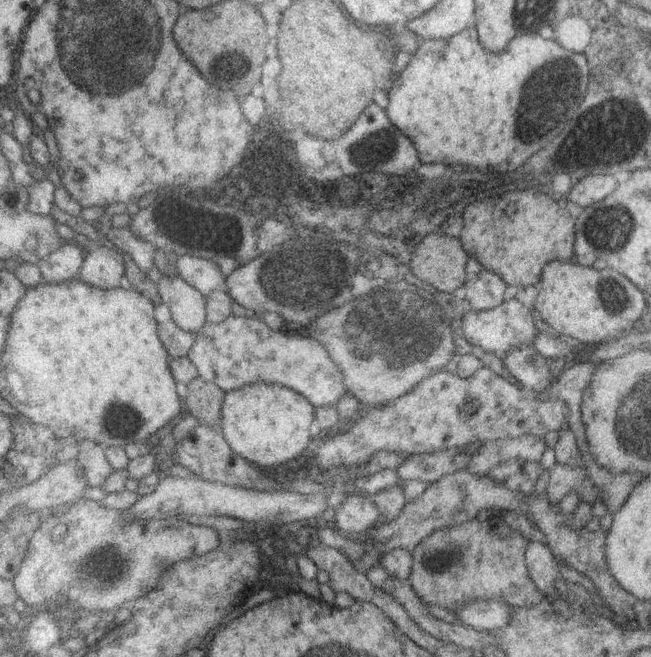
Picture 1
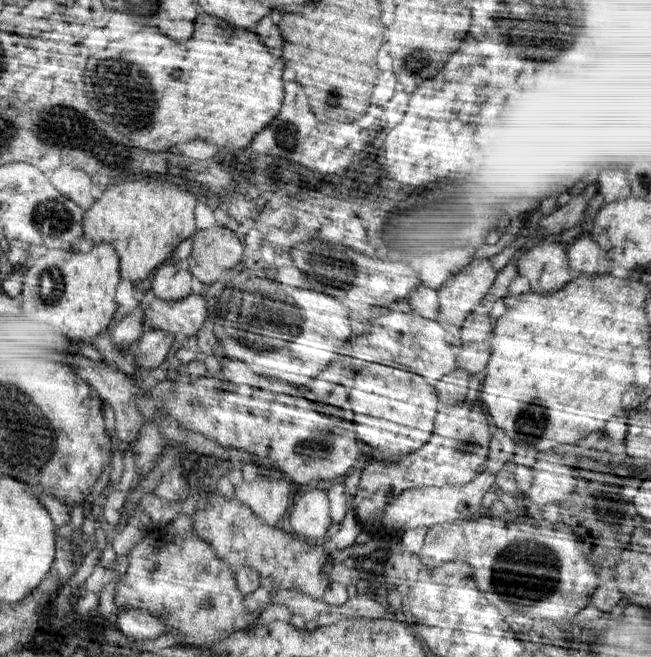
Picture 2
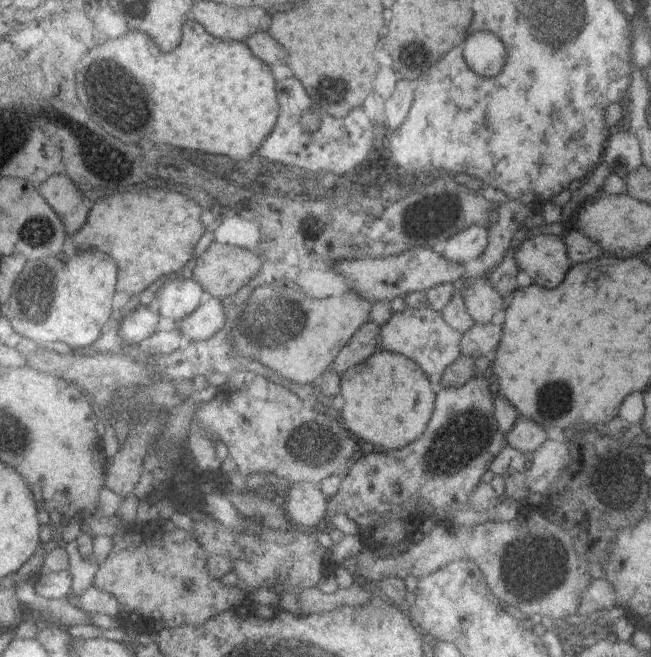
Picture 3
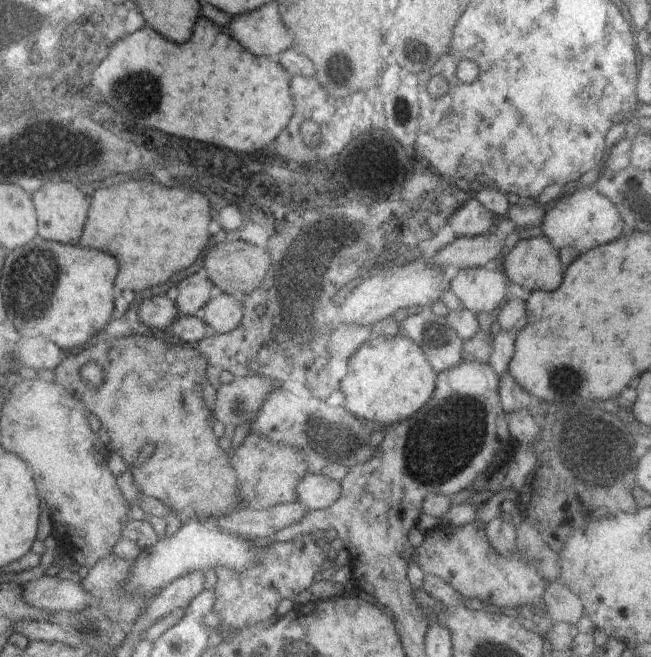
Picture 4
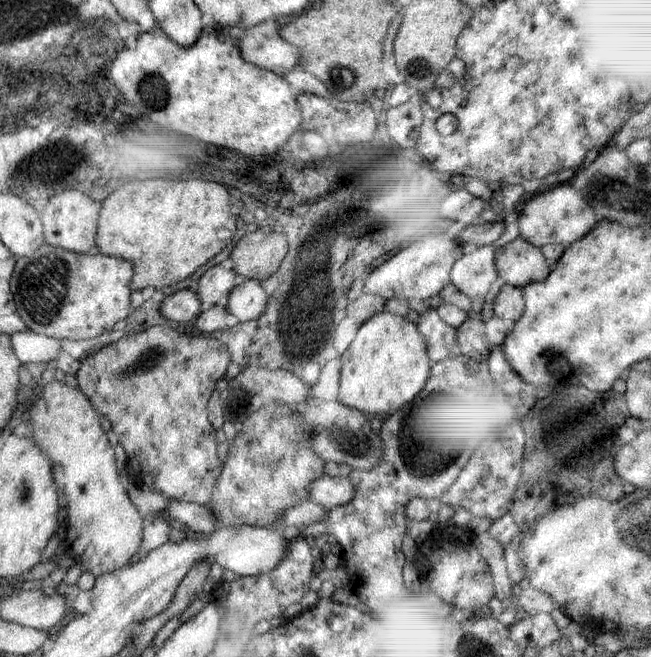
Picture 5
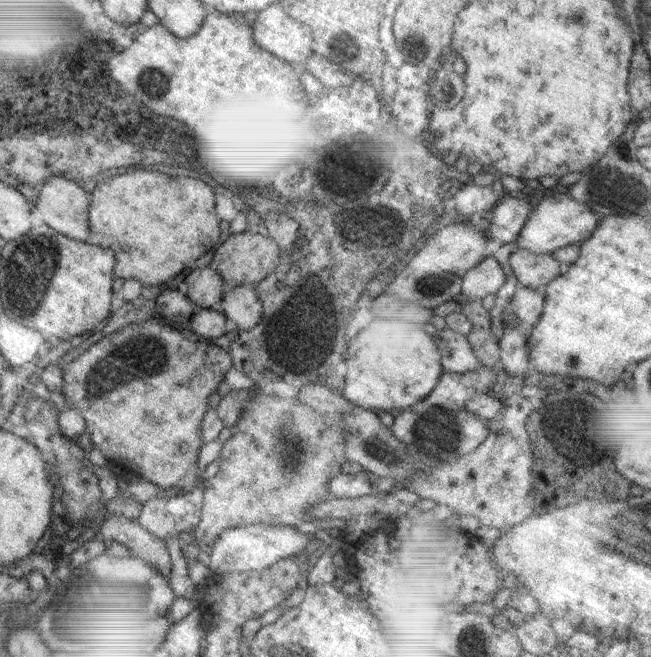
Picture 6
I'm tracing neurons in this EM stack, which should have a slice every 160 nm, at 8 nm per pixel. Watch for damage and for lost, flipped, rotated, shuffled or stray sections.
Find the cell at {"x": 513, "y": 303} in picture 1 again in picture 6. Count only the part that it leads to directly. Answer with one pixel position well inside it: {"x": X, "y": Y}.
{"x": 242, "y": 305}

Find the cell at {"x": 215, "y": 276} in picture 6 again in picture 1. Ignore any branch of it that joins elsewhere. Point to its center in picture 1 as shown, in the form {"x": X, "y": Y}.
{"x": 483, "y": 292}

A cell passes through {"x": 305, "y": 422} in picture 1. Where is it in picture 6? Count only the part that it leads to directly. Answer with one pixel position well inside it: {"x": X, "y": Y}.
{"x": 391, "y": 364}

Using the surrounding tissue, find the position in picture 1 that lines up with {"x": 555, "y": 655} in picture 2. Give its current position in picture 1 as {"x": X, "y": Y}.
{"x": 69, "y": 656}

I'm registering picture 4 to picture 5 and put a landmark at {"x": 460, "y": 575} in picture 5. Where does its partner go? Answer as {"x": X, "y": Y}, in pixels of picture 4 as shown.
{"x": 465, "y": 569}

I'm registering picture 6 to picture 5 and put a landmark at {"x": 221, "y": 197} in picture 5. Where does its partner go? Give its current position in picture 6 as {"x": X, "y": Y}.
{"x": 204, "y": 199}

